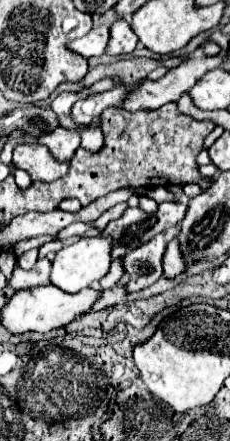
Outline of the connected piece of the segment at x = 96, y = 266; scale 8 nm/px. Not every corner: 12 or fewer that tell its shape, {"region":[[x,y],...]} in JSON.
{"region":[[110,235],[56,253],[52,285],[78,293],[112,263]]}

